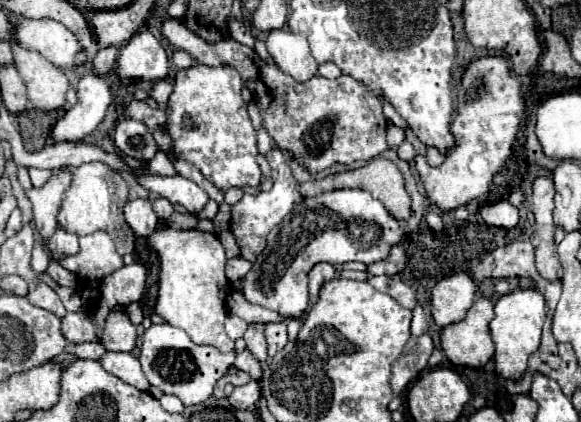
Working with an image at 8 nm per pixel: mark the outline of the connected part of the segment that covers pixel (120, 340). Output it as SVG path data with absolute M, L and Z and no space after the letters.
M122 306L110 312L106 320L102 344L110 352L130 352L136 346L136 326L132 326Z

